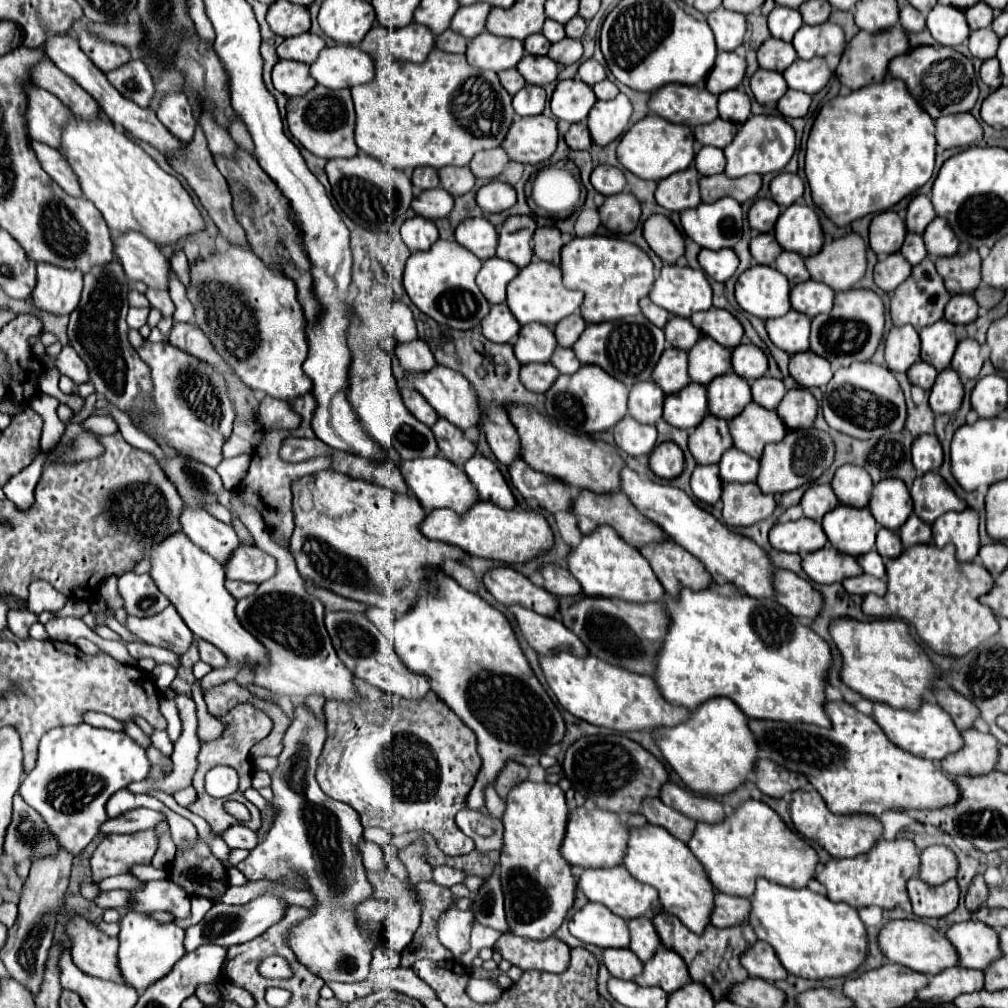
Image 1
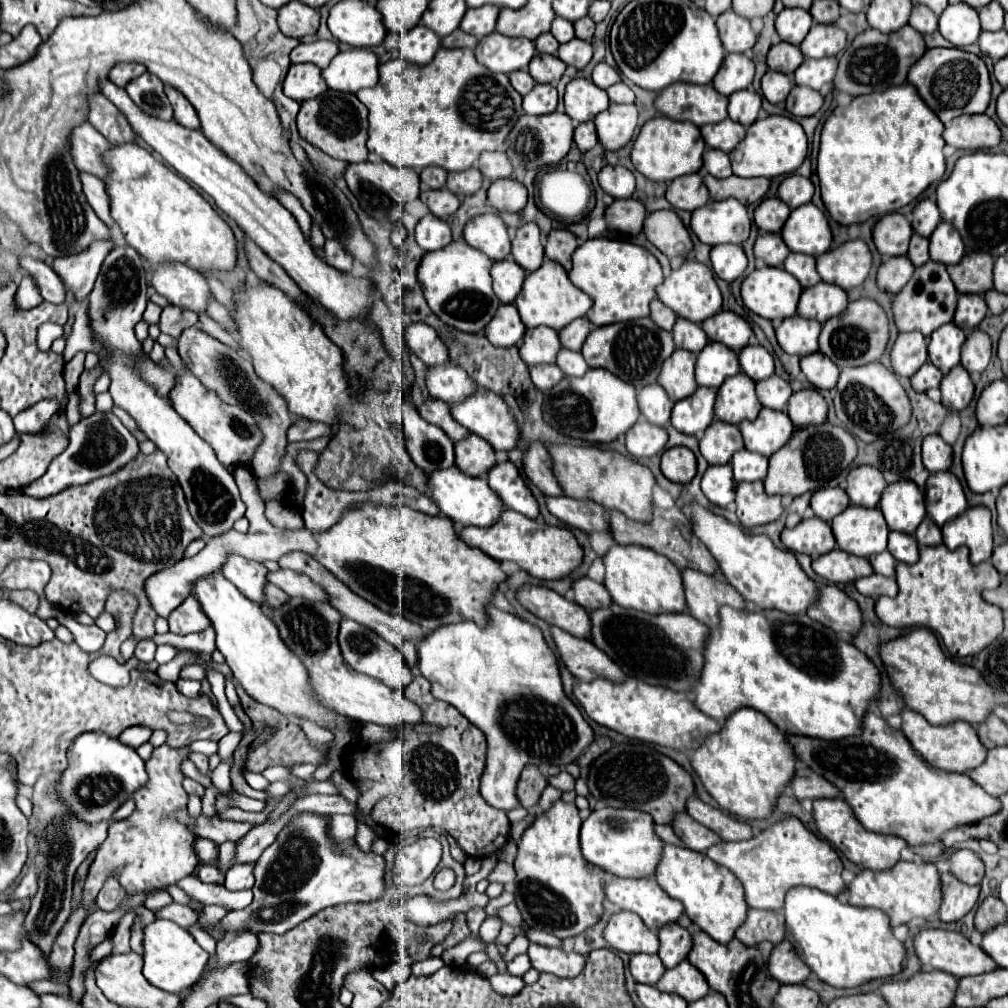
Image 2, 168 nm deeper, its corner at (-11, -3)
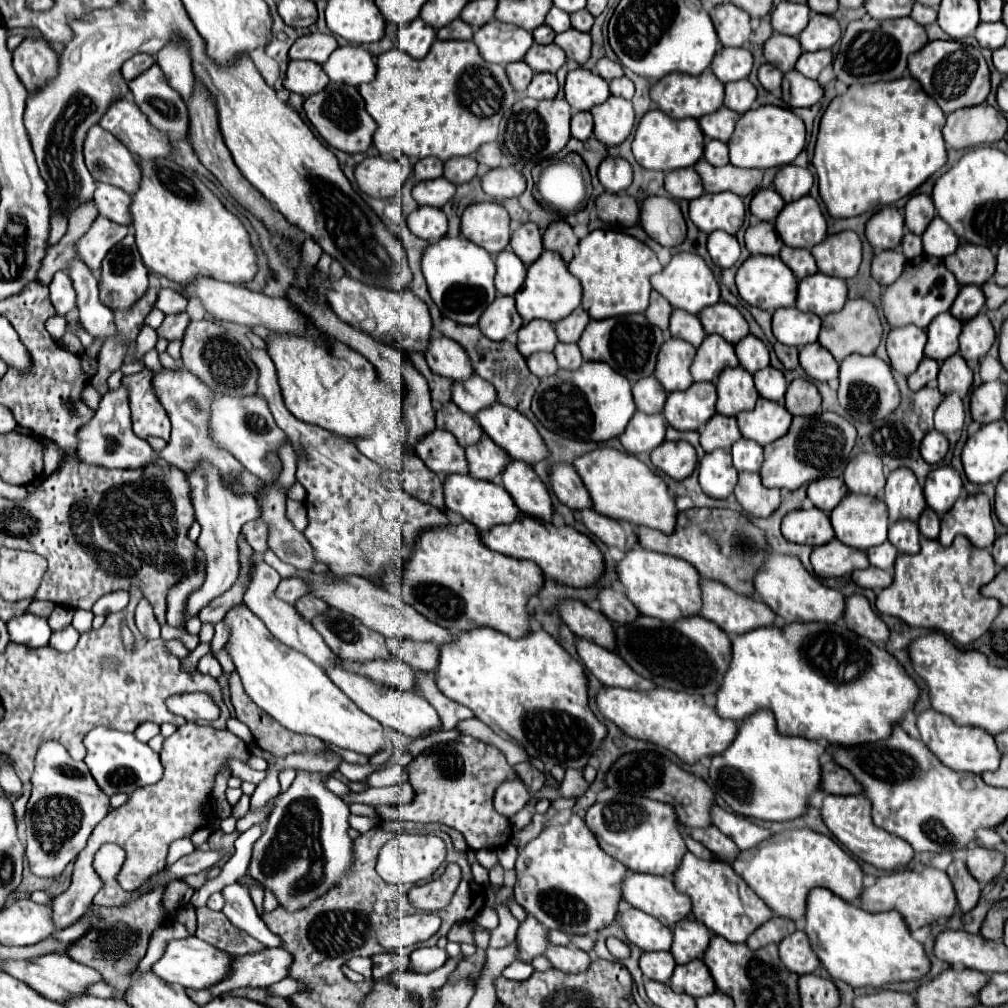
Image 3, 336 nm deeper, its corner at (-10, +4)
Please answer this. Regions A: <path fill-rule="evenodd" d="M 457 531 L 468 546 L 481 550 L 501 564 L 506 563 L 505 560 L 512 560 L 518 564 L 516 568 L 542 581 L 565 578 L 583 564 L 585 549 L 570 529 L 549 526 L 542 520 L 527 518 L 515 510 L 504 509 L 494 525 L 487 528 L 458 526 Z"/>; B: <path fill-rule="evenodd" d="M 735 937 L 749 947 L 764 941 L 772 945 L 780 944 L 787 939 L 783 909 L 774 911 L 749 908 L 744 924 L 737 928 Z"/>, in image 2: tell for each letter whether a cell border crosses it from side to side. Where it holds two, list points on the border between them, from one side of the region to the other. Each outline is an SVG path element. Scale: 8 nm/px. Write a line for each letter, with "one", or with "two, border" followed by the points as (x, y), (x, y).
A: one
B: one

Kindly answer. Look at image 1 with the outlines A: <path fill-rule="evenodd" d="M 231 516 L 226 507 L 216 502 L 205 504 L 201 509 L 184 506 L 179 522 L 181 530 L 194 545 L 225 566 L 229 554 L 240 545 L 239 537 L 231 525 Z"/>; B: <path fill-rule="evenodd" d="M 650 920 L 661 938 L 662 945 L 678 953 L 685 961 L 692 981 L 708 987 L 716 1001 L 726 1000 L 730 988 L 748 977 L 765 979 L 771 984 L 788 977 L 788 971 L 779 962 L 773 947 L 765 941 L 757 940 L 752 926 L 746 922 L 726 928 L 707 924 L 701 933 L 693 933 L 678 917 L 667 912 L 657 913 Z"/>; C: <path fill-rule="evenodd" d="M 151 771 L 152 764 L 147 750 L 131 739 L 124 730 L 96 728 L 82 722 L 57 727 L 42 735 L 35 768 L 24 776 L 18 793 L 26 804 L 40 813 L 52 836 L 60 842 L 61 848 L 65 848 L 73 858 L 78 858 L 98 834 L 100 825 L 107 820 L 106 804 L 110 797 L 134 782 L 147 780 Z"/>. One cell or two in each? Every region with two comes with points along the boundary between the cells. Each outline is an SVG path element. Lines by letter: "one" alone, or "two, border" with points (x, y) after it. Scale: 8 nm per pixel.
A: two, border (203, 509), (217, 518), (230, 524)
B: two, border (758, 940), (739, 956), (740, 964), (749, 976)
C: one

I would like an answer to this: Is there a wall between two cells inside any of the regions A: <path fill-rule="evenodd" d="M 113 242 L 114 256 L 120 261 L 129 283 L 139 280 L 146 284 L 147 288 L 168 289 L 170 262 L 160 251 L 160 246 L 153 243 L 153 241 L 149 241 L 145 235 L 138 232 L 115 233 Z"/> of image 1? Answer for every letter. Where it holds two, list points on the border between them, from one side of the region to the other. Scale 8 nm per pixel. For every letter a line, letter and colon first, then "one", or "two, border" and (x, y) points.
A: one

